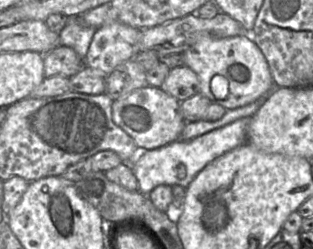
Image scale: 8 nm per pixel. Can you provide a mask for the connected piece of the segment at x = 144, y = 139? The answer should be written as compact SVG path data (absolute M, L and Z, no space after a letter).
M146 86L135 89L113 100L113 122L124 130L140 148L152 150L179 139L186 121L180 113L180 101L160 87Z

